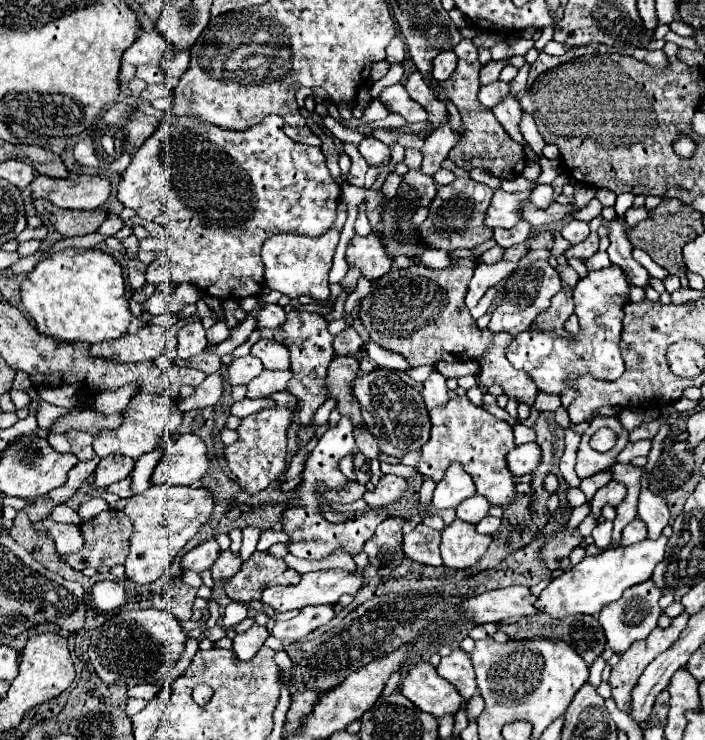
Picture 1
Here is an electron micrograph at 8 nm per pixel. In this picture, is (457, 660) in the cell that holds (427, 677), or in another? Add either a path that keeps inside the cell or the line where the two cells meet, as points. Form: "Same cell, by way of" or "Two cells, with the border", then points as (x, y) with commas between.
Two cells, with the border (436, 668), (438, 675), (452, 683), (466, 701)

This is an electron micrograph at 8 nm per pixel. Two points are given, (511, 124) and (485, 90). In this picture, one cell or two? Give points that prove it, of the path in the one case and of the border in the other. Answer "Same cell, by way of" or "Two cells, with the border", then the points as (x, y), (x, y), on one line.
Two cells, with the border (492, 109), (498, 103), (500, 103), (502, 99), (504, 99), (504, 97), (509, 93), (510, 90)

